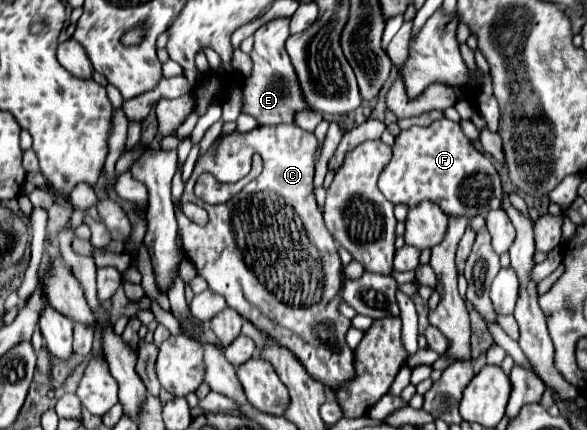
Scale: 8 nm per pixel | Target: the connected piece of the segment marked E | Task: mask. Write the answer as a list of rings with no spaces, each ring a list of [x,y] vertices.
[[[287,17],[271,19],[269,23],[261,25],[253,37],[255,37],[255,47],[251,51],[253,71],[249,77],[241,79],[241,97],[243,97],[241,111],[253,115],[259,125],[293,123],[299,111],[311,111],[311,109],[303,99],[299,79],[285,51],[285,39],[289,37],[289,19]]]

